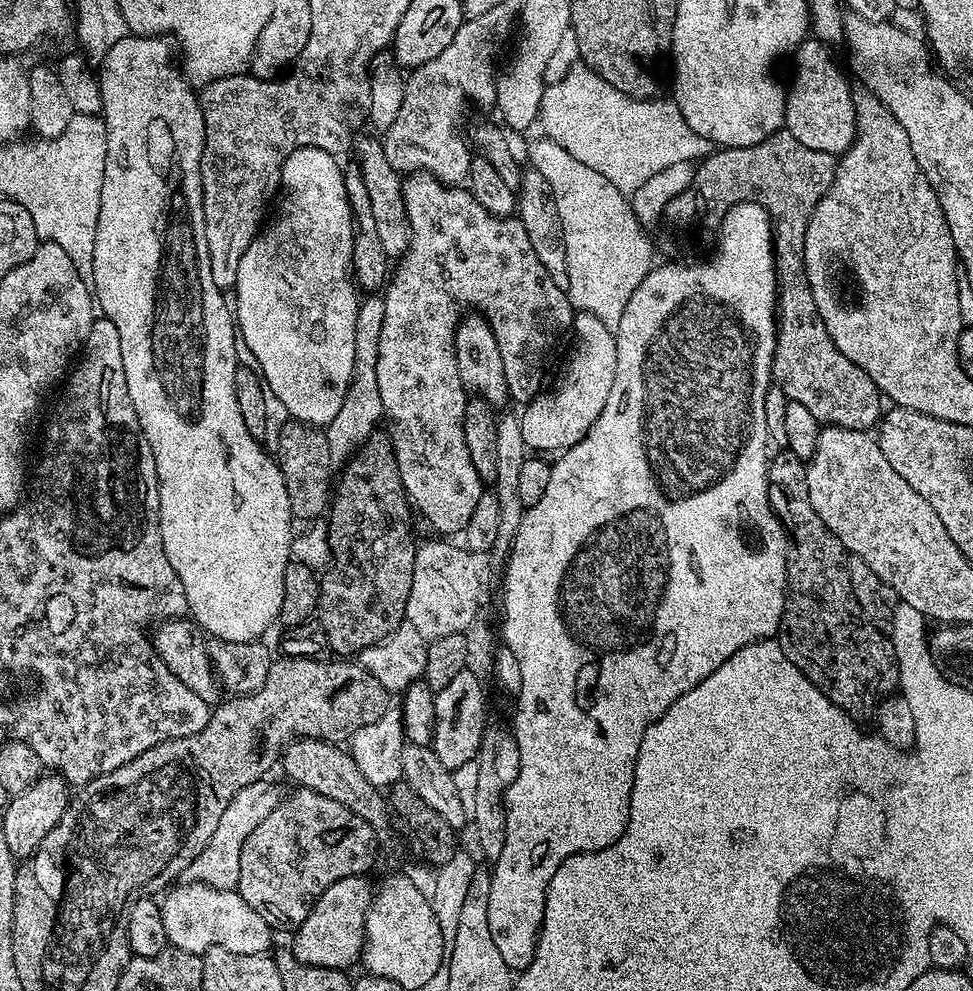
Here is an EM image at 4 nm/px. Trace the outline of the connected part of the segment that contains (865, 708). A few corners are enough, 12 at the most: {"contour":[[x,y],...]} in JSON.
{"contour":[[768,461],[788,537],[778,633],[792,667],[853,718],[900,682],[810,506],[805,461]]}

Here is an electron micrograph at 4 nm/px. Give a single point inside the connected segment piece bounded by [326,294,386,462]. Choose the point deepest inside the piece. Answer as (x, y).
(362, 408)

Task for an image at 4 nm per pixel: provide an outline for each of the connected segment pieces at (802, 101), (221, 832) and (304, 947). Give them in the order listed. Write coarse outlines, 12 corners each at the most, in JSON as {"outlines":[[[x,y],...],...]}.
{"outlines":[[[806,38],[784,128],[839,157],[856,137],[854,88],[829,45]],[[265,778],[228,801],[188,868],[195,883],[235,889],[242,846],[282,792]],[[342,878],[295,929],[300,964],[348,970],[364,950],[374,895]]]}

